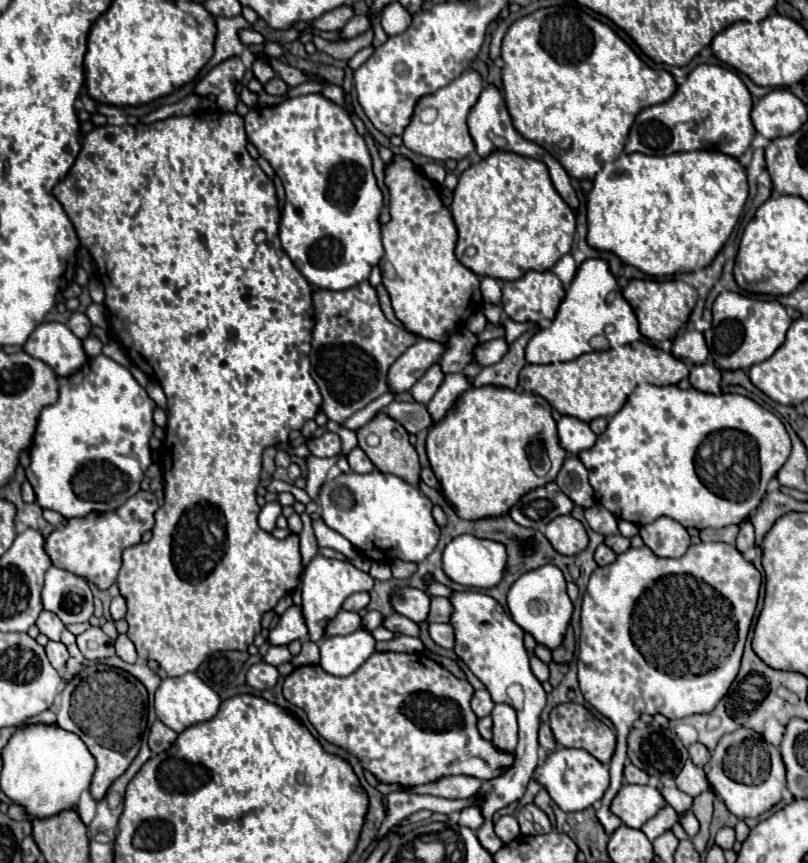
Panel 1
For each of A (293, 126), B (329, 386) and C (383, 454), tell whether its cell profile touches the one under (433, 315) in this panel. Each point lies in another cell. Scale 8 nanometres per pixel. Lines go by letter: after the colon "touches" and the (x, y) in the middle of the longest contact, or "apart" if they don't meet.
A: touches (382, 244)
B: touches (408, 331)
C: apart

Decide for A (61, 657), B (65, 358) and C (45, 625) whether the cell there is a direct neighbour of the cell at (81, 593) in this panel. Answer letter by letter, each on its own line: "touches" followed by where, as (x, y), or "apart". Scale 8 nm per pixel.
A: apart
B: apart
C: touches (57, 616)

